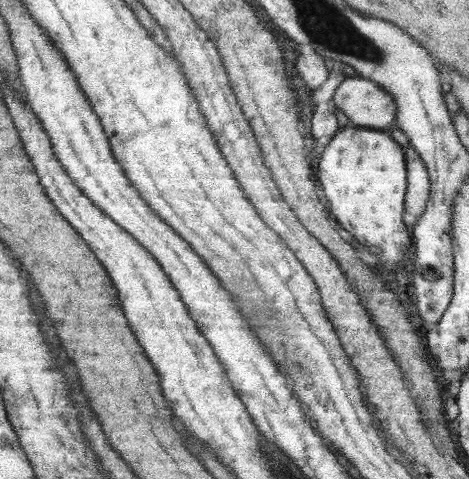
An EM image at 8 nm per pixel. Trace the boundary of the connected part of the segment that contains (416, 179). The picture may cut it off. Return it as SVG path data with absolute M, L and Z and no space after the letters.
M412 145L406 146L404 150L408 168L407 212L420 218L426 213L432 193L430 174L425 162Z

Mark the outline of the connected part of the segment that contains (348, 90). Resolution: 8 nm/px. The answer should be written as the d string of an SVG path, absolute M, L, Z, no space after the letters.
M359 76L346 78L337 88L334 102L336 107L348 115L354 126L387 131L394 128L397 122L398 105L393 95L371 79Z

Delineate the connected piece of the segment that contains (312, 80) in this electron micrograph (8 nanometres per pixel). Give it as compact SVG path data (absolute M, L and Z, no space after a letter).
M311 45L301 46L301 52L295 61L297 72L313 91L323 86L332 72L327 68L325 57L321 56Z

